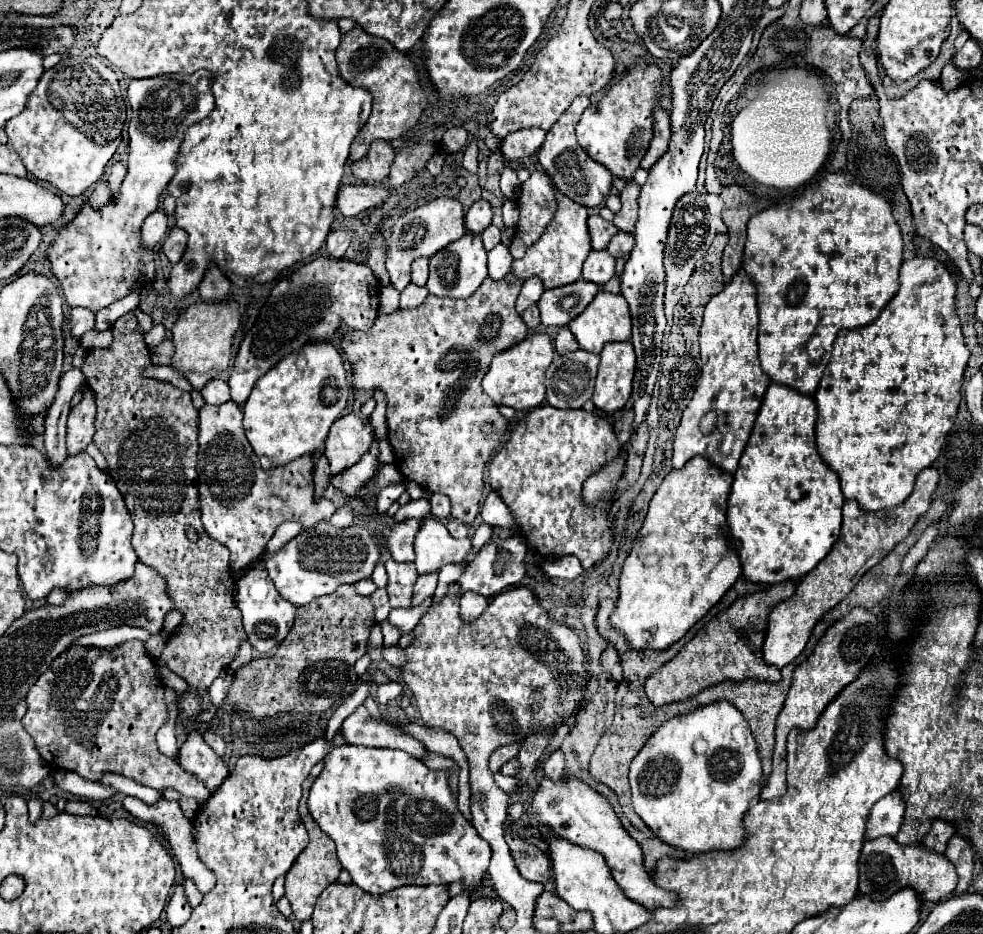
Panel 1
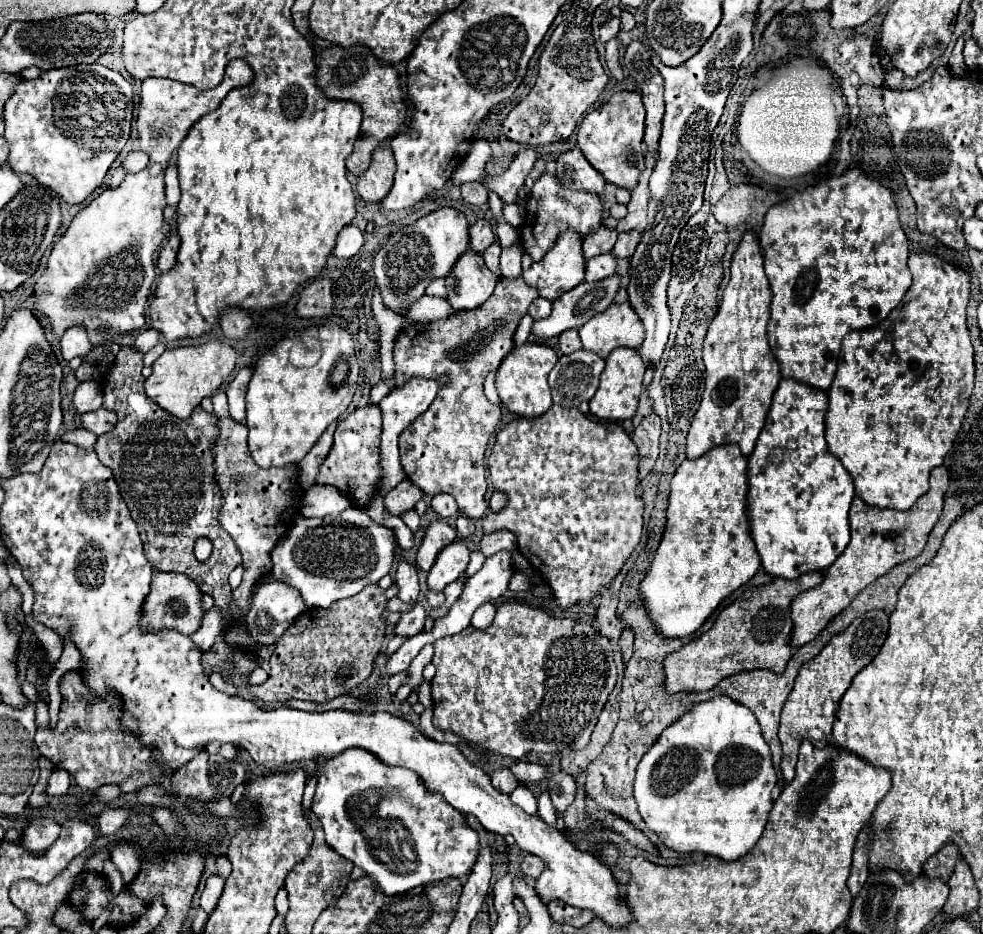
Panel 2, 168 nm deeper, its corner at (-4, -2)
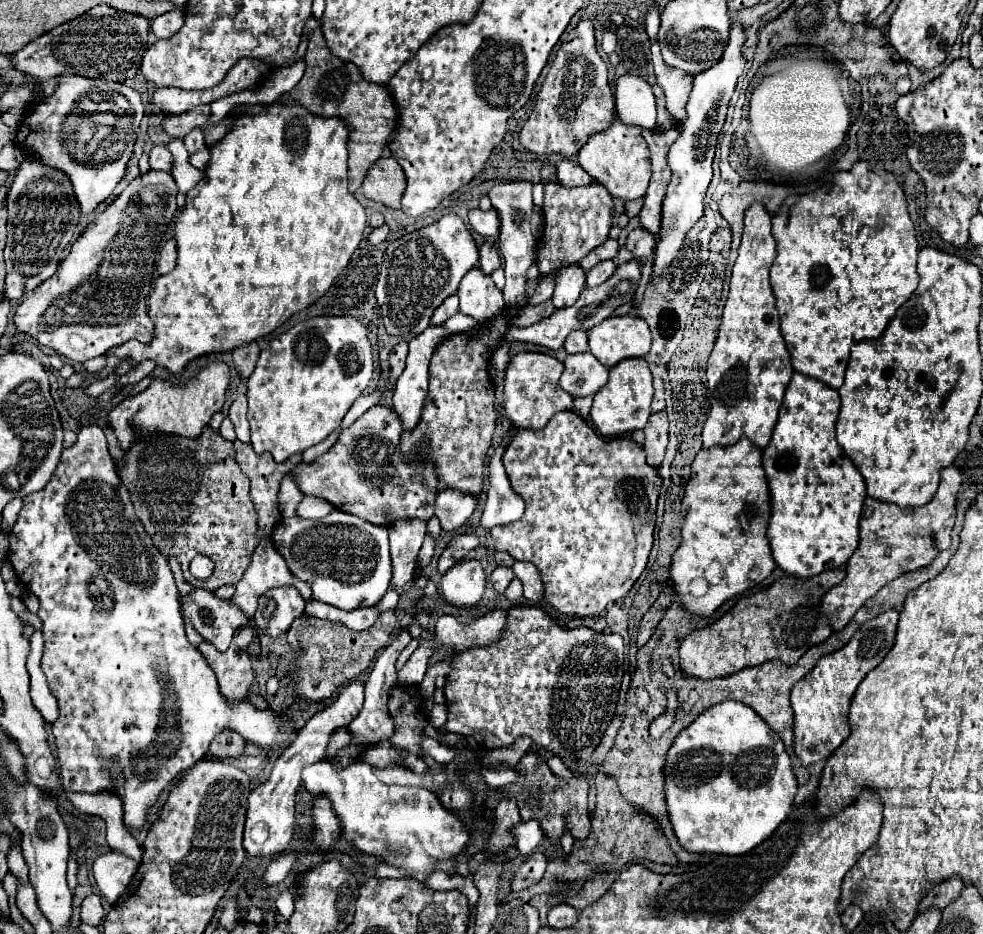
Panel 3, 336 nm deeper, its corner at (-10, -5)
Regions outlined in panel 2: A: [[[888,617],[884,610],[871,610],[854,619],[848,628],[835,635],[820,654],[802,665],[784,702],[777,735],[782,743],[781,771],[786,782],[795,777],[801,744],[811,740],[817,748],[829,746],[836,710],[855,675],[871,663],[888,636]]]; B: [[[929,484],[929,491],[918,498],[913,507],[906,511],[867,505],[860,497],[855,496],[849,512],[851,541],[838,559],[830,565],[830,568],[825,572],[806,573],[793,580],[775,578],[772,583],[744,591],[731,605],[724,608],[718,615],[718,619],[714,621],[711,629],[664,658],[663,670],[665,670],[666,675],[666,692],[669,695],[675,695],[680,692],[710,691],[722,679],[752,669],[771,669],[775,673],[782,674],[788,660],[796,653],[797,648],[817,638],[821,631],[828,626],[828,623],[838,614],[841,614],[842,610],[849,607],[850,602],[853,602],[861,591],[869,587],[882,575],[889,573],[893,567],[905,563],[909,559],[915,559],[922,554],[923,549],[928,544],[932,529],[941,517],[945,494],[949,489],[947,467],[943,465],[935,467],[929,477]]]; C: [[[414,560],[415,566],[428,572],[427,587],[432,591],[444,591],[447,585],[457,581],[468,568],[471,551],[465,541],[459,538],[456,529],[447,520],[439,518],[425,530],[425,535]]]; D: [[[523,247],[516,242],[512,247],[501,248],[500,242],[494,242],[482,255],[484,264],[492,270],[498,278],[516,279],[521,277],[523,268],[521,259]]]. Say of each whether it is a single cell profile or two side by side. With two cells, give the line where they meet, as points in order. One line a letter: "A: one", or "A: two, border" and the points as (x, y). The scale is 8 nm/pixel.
A: one
B: two, border (825, 572), (819, 584), (798, 594), (790, 603), (793, 622), (790, 643), (796, 648)
C: two, border (459, 539), (450, 542), (440, 551), (428, 572)
D: two, border (502, 248), (498, 259), (501, 277)

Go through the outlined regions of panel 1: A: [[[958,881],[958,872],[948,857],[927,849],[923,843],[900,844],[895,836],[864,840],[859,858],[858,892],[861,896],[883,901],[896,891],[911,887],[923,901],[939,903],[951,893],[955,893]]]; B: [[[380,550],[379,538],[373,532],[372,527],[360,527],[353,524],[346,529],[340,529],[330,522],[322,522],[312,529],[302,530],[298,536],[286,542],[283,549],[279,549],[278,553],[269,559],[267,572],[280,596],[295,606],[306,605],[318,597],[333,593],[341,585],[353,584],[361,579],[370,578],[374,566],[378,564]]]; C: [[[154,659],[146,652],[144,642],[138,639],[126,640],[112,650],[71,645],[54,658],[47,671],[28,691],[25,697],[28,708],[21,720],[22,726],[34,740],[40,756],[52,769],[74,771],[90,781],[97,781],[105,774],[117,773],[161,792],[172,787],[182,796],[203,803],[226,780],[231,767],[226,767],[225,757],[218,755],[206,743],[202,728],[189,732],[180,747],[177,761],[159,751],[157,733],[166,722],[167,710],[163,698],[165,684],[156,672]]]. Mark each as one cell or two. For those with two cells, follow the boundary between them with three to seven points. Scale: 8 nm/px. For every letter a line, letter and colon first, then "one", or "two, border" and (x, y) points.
A: one
B: one
C: two, border (176, 762), (196, 776), (210, 792)

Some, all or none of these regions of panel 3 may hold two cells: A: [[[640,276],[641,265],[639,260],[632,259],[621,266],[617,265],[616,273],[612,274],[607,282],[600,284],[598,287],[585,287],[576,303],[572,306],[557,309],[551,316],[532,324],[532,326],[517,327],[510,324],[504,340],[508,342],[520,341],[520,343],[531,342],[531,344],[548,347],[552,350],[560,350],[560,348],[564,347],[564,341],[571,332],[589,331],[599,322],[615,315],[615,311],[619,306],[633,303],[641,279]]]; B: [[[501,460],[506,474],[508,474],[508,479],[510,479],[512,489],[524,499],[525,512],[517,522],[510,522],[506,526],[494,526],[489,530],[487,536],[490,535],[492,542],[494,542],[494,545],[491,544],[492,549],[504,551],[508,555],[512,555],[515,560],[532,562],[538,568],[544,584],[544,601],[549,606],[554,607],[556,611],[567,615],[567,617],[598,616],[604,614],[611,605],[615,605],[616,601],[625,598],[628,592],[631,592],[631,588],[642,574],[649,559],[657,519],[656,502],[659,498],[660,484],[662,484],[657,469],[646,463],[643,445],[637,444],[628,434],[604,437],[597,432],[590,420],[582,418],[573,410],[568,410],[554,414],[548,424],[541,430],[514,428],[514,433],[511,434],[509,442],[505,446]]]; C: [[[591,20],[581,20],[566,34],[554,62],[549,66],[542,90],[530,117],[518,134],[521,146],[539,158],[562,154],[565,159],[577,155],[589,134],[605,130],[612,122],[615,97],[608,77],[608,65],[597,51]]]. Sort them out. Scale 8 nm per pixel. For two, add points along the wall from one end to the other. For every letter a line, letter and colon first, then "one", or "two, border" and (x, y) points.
A: one
B: one
C: one

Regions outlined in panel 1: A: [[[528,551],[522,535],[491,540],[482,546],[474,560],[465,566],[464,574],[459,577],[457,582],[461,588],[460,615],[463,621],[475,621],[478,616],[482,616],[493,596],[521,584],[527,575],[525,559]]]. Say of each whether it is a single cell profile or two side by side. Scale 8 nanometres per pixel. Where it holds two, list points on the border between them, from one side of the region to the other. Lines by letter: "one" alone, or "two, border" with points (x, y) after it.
A: two, border (461, 594), (465, 591), (473, 591), (489, 599)

